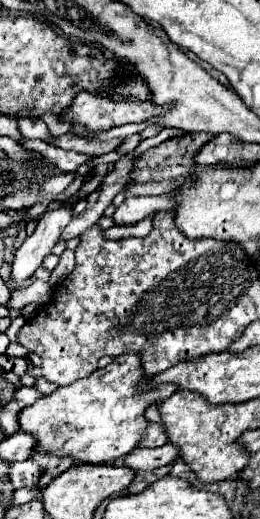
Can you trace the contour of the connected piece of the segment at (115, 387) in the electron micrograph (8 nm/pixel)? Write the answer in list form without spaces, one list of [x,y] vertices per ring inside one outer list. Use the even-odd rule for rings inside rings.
[[[138,353],[116,357],[108,367],[96,369],[90,377],[58,387],[54,393],[40,397],[34,405],[20,413],[20,429],[38,439],[36,451],[70,455],[82,463],[106,465],[128,455],[146,435],[148,419],[144,417],[150,405],[166,401],[178,387],[154,385],[144,373]]]

